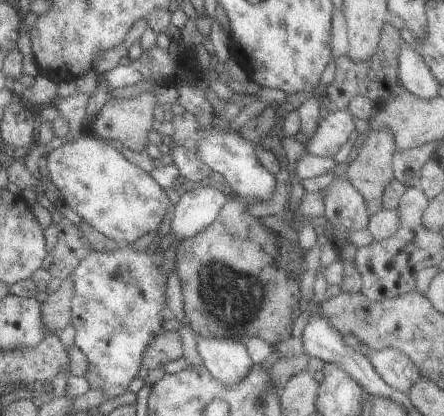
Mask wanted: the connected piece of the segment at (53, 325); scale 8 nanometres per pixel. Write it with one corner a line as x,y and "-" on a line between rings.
68,276
61,280
54,293
48,294
40,303
41,319
48,333
59,334
69,323
73,296
73,282

